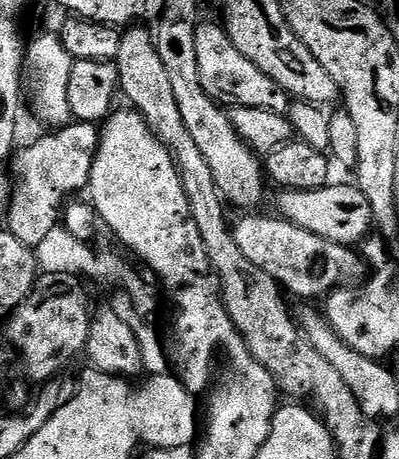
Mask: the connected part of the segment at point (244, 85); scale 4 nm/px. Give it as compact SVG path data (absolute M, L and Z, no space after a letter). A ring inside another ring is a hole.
M202 22L195 33L196 60L199 63L199 76L203 89L218 105L226 108L246 107L247 109L271 109L271 113L284 115L289 110L290 96L282 87L277 87L231 41L220 22Z

